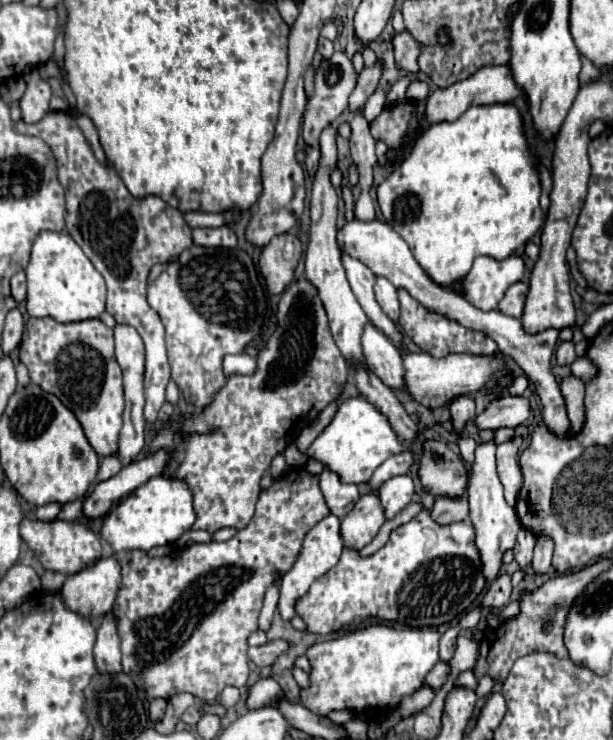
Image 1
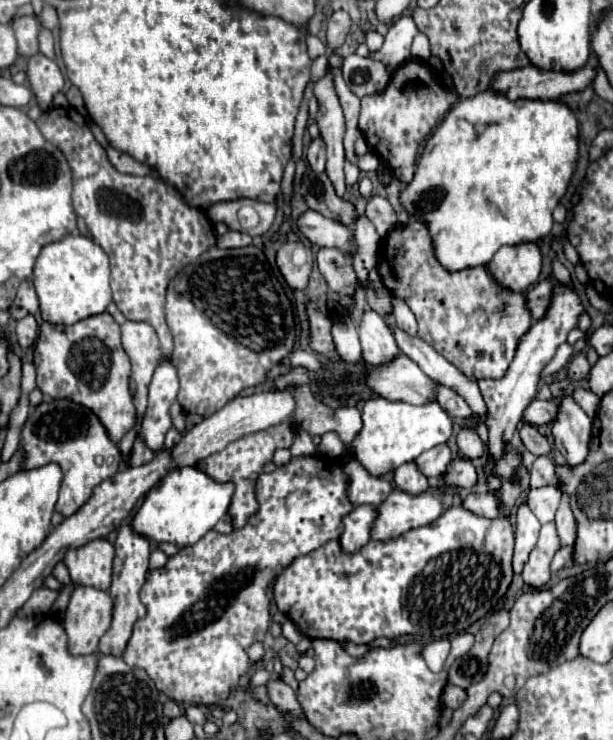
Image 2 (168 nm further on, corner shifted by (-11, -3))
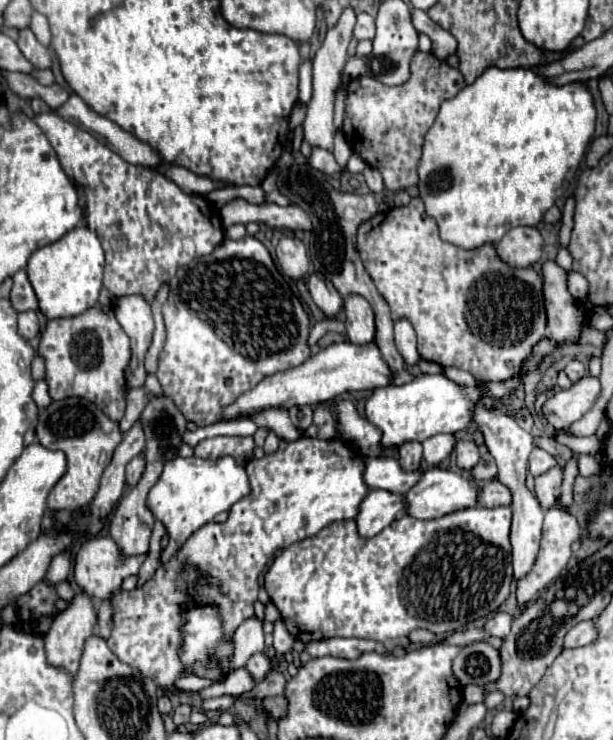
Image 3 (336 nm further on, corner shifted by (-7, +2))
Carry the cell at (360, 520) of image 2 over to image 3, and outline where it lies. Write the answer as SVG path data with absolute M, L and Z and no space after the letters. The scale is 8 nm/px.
M372 490L368 498L360 504L360 512L356 516L358 532L364 538L376 536L384 530L392 520L406 510L406 496L392 494L388 490Z

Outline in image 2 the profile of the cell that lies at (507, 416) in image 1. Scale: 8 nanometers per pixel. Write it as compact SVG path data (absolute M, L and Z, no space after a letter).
M534 399L534 401L526 407L526 411L524 411L524 415L522 415L522 421L528 423L528 425L538 427L538 425L544 425L544 423L554 421L556 411L558 411L558 405L556 405L554 401Z

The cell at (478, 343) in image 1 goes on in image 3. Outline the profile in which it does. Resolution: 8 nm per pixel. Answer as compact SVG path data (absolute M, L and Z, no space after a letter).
M412 198L406 206L378 212L358 230L358 252L366 272L390 306L392 320L408 318L418 336L420 358L440 366L456 366L476 378L504 382L522 370L532 346L546 334L542 276L534 268L512 268L496 254L494 244L464 250L438 236L438 224L426 214L424 202Z

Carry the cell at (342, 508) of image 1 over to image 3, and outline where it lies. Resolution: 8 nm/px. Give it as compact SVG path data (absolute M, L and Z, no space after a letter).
M390 456L364 458L364 460L366 460L364 480L370 488L384 488L384 490L406 494L424 474L422 468L404 470L400 466L400 460Z

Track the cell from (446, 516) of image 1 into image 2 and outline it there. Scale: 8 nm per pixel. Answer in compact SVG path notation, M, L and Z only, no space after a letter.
M470 493L462 499L462 507L472 511L474 515L480 515L480 517L488 517L488 519L494 519L500 515L500 509L498 509L498 499L490 493Z

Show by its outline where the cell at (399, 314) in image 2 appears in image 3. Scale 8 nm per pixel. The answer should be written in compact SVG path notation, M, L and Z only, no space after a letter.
M402 318L402 320L394 322L394 342L396 342L396 348L400 350L400 356L404 358L406 366L416 366L420 356L416 350L416 334L408 320Z

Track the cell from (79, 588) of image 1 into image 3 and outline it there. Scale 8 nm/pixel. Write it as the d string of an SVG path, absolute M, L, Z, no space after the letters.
M76 594L74 602L52 622L44 636L44 650L50 666L60 666L72 676L78 672L84 640L94 632L96 608L90 596Z

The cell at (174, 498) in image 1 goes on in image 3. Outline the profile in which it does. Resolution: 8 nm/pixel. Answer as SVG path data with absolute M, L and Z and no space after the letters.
M176 456L164 466L164 472L156 486L148 494L148 508L154 516L164 522L170 542L166 546L166 554L178 552L180 546L194 534L200 526L214 520L216 514L228 512L234 502L246 498L250 494L250 482L244 464L240 464L232 456L222 456L216 460L204 458L180 458Z

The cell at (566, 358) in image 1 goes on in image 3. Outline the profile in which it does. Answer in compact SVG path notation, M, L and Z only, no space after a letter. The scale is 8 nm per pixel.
M572 360L566 368L564 368L564 372L568 374L568 378L572 380L572 382L576 382L576 380L580 380L582 376L586 376L588 372L586 372L586 368L584 368L584 364L580 364L578 360Z

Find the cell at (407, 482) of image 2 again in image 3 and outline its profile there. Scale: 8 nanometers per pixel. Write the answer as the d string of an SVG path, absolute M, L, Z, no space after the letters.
M404 442L400 448L400 462L406 470L414 470L422 462L422 444L420 442Z

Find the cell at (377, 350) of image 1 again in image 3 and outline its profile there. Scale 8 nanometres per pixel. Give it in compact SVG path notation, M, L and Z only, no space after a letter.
M358 294L344 298L344 316L346 316L346 336L352 344L368 344L374 340L374 312L370 304Z

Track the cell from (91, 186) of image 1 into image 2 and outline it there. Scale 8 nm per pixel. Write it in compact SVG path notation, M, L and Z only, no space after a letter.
M52 107L48 111L42 113L42 117L36 121L38 129L42 131L42 135L54 143L68 159L68 165L72 169L72 203L74 203L74 211L78 215L78 229L84 237L92 239L96 245L100 245L106 255L110 257L110 269L112 269L112 293L114 293L114 303L118 305L118 309L122 311L122 315L130 321L144 321L150 323L160 339L160 351L162 351L162 361L154 371L152 383L150 383L150 399L148 399L148 411L144 415L142 421L142 437L146 441L146 445L152 451L160 451L164 449L164 437L166 431L172 425L172 417L170 417L170 409L176 403L178 397L178 371L172 363L172 333L164 321L164 297L166 297L166 285L168 281L188 263L192 263L194 259L198 259L208 247L212 247L216 243L216 235L212 229L210 219L206 217L204 211L200 209L192 209L188 205L184 205L184 201L180 199L180 193L166 185L162 179L152 177L152 175L120 175L108 161L106 151L102 149L102 145L94 139L86 119L72 107Z

